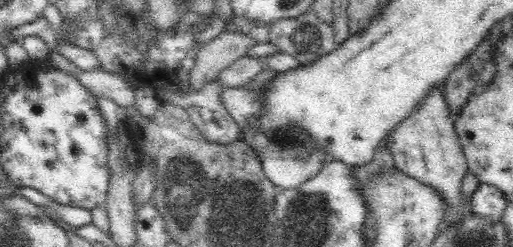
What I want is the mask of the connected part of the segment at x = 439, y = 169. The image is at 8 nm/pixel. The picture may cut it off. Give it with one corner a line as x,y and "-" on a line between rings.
438,89
414,111
404,123
396,127
388,136
389,145
392,149
396,170
405,172
414,178
431,184
440,189
446,201
450,203
450,214
446,222
452,222
462,214
461,205
461,181
468,171
467,160
461,147
458,135
441,89

